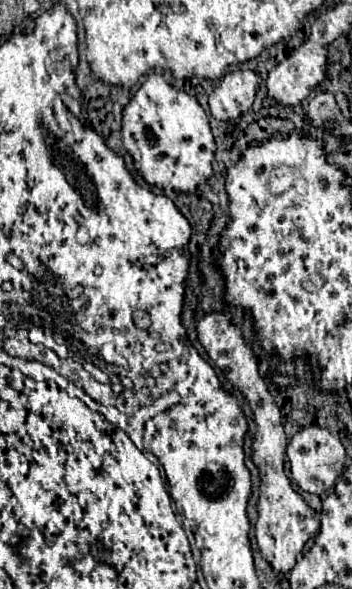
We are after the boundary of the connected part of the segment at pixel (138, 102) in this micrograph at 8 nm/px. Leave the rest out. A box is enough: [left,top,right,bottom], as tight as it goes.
[122,73,216,193]

